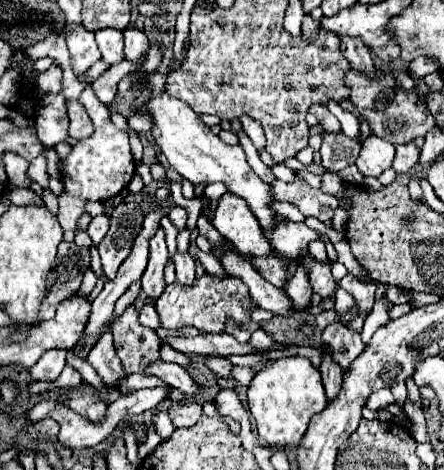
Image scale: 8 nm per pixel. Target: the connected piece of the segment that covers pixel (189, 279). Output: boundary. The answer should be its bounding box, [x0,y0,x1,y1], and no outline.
[171,251,195,285]

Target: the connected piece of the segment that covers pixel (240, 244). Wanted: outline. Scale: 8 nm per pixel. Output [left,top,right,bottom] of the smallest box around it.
[213,193,271,255]

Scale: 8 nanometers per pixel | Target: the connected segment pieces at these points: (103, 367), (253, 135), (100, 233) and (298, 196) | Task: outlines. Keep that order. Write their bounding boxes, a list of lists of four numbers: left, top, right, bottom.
[[87,331,131,395],[239,115,265,149],[87,215,111,243],[271,173,339,221]]

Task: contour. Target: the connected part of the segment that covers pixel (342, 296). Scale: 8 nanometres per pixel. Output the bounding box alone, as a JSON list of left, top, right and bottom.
[335,287,355,315]

